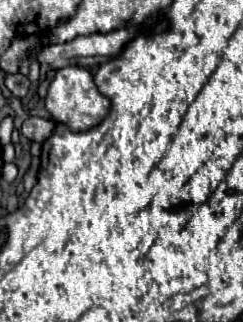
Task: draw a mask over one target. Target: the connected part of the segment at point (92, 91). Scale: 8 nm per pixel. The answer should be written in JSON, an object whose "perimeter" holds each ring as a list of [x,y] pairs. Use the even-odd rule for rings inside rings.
{"perimeter":[[[65,66],[65,68],[57,70],[53,80],[49,82],[45,108],[51,112],[51,116],[57,122],[67,124],[73,132],[83,132],[83,130],[97,126],[107,116],[109,106],[111,106],[109,100],[99,94],[89,70],[85,70],[81,66]]]}

